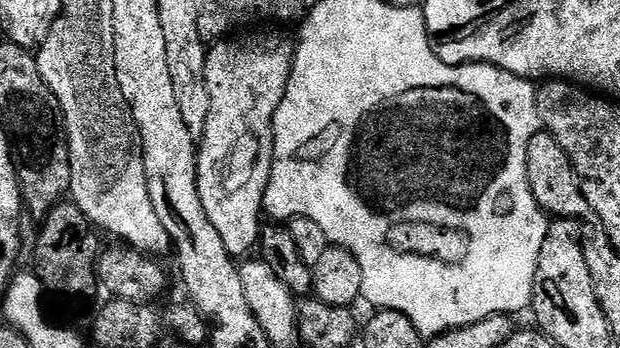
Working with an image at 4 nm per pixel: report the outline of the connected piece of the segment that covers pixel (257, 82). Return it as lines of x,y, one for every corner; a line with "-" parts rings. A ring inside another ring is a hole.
258,32
255,36
234,39
215,42
209,45
206,53
205,74
212,106
209,107
207,128
198,144
198,189
208,222
229,238
231,256
241,258
245,252
254,252
259,247
259,240
250,240
250,232
254,232
254,228
262,232
264,227
262,203
274,165
274,115
288,90
296,44
291,37
289,40
274,32

